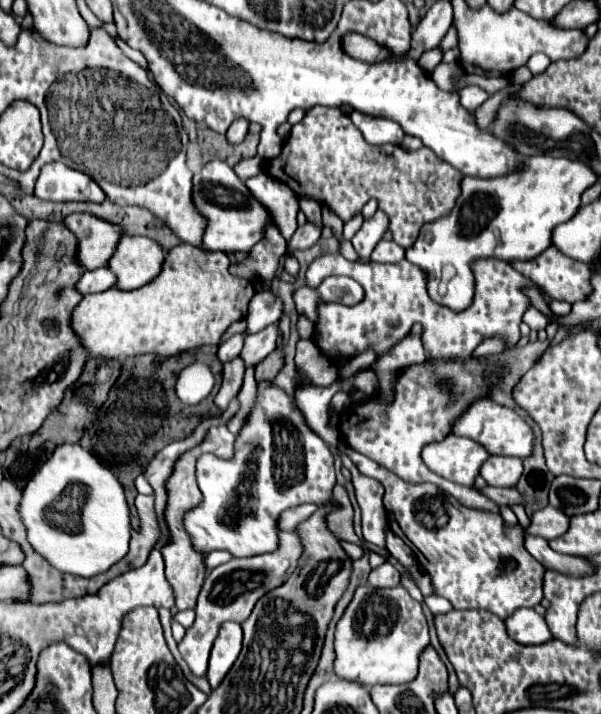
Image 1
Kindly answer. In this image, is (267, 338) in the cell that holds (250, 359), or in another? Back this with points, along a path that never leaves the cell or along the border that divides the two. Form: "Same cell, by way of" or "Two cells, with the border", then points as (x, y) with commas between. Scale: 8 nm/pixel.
Same cell, by way of (262, 351)

